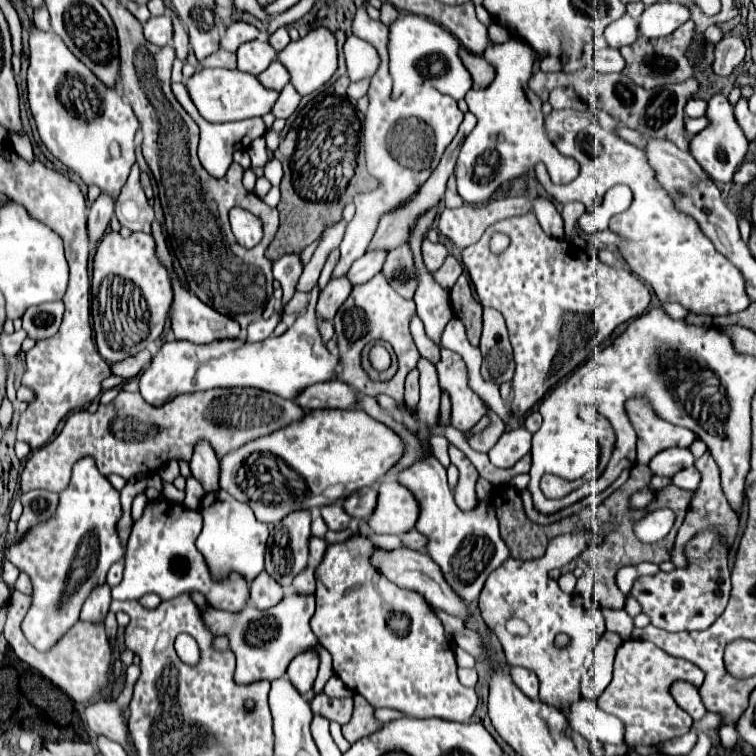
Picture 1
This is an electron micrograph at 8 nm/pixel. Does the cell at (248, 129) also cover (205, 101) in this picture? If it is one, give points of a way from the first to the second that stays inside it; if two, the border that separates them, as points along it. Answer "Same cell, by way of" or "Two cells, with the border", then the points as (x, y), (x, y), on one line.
Two cells, with the border (185, 81), (189, 96), (192, 98), (193, 104), (198, 108), (200, 115), (212, 123), (229, 123), (262, 117)

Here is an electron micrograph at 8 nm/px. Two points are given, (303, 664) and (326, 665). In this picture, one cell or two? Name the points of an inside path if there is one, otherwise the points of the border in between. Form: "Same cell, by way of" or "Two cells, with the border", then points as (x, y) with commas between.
Two cells, with the border (311, 692), (321, 663), (318, 649)

